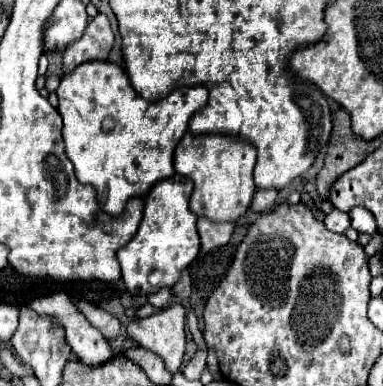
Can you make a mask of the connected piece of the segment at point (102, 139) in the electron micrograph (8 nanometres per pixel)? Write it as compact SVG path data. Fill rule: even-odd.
M85 61L85 63L81 63L79 67L75 67L71 73L67 73L67 75L63 75L61 77L61 85L59 85L59 89L57 89L57 97L59 97L59 113L61 113L61 117L63 117L63 141L65 141L65 151L69 151L69 159L71 159L71 163L75 165L75 175L77 175L77 179L81 181L81 183L89 183L89 185L93 185L95 189L97 189L97 199L99 199L99 205L101 205L101 209L105 211L105 213L109 213L109 215L121 215L123 213L123 209L125 209L125 203L129 201L129 197L133 197L133 195L139 195L139 197L143 197L143 195L147 195L147 191L155 185L155 183L159 183L159 181L163 181L163 179L169 179L171 175L175 175L175 167L173 167L173 151L175 151L175 147L177 147L177 143L181 141L181 137L187 133L187 125L189 125L189 119L191 119L191 115L195 115L197 111L201 111L203 107L205 107L205 103L207 103L207 89L205 87L179 87L179 89L175 89L175 91L171 91L165 99L161 99L161 101L145 101L133 87L131 87L131 81L129 81L129 77L127 77L127 73L125 73L125 69L123 67L119 67L119 65L115 65L115 63L109 63L109 61Z

